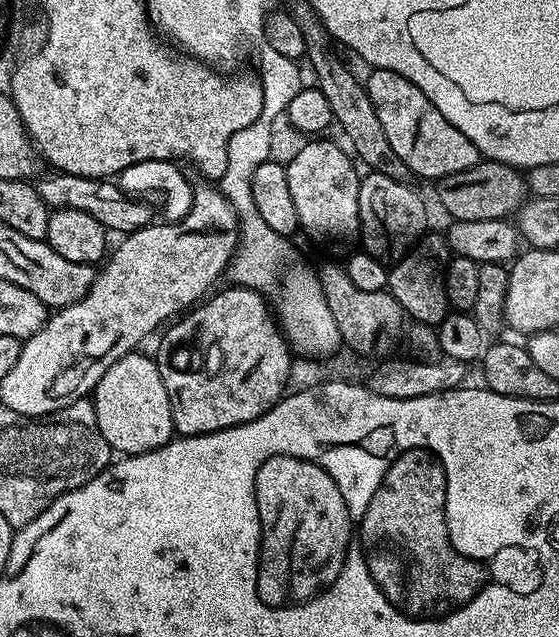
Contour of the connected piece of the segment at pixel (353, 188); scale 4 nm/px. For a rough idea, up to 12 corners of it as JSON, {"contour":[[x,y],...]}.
{"contour":[[315,137],[286,165],[309,238],[359,235],[361,175]]}

